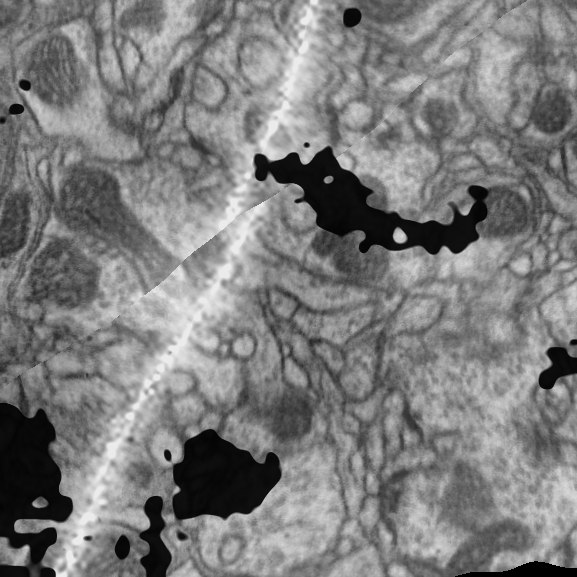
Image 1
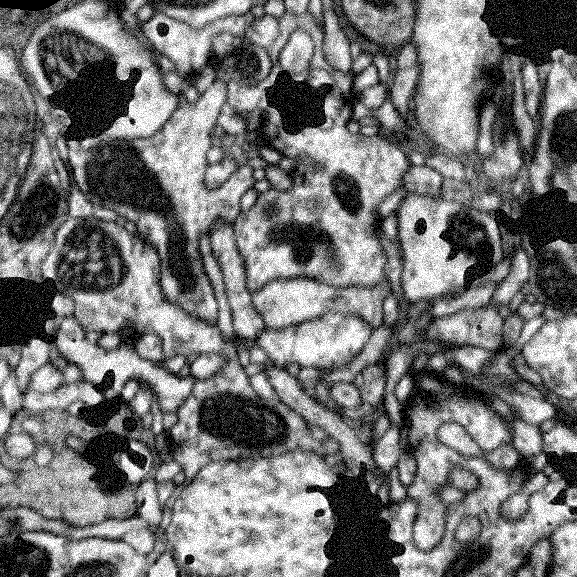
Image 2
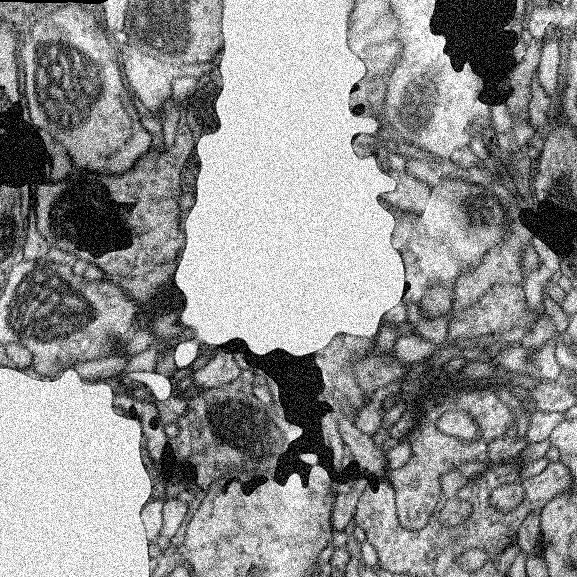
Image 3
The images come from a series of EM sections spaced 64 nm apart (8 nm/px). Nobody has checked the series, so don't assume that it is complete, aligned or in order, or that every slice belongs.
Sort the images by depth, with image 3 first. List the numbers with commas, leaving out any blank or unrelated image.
3, 2, 1

